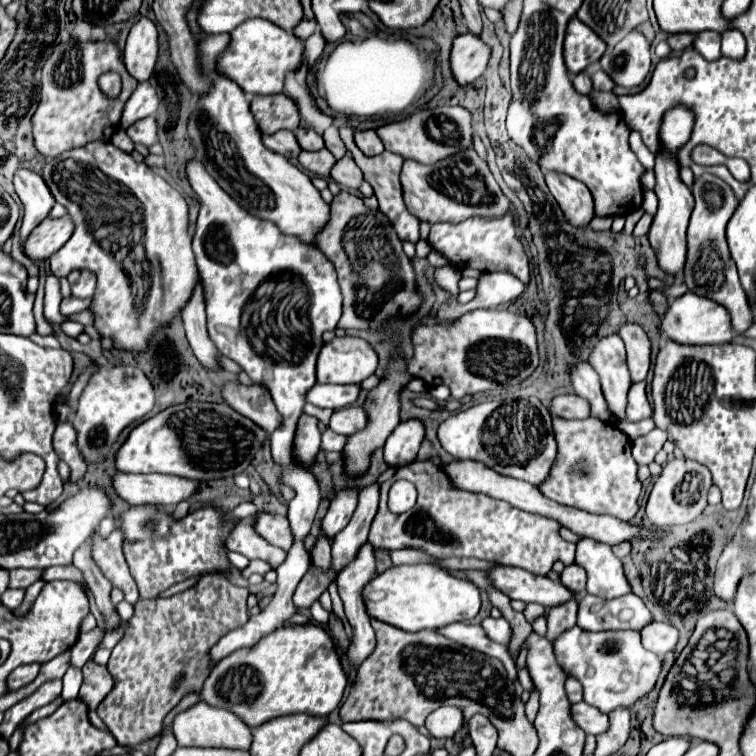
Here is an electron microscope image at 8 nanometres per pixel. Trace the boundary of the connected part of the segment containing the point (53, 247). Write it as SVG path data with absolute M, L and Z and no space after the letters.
M69 214L63 218L45 218L25 240L23 254L33 262L45 262L55 254L71 236L73 224L69 224Z

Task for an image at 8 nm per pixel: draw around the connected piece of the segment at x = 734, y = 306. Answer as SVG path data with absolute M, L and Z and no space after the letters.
M701 174L695 178L693 184L693 196L695 196L695 210L691 214L689 230L687 230L687 262L685 262L685 284L691 292L717 300L723 304L733 320L733 328L737 334L743 334L751 328L753 324L753 312L749 308L745 290L739 282L735 262L729 254L727 248L727 238L725 238L725 228L727 222L731 220L733 212L739 206L739 198L731 190L727 182L717 178L715 174Z

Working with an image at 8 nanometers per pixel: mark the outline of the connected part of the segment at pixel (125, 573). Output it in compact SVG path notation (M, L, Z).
M113 530L109 538L101 538L99 534L95 534L93 538L95 538L93 558L97 560L101 572L107 576L107 580L113 586L123 588L127 602L135 604L139 600L139 590L133 576L129 574L129 566L125 564L125 556L121 552L123 544L121 530Z

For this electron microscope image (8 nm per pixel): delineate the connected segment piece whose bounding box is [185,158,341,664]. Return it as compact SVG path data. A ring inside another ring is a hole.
M189 160L185 166L187 180L201 204L197 230L193 236L193 254L197 260L203 298L207 310L209 338L217 350L235 360L255 382L265 384L273 396L277 410L283 414L283 426L271 436L273 460L281 466L283 480L297 494L289 502L289 524L293 544L287 558L277 566L277 590L267 608L259 616L229 634L225 634L211 650L211 662L229 656L229 652L251 646L291 618L297 610L293 592L311 566L305 538L313 526L319 508L319 484L315 476L293 460L293 430L305 404L305 392L315 384L315 362L321 350L321 334L335 330L341 318L341 290L333 264L317 248L305 248L293 236L281 236L275 224L257 220L245 212L203 168L199 160Z

